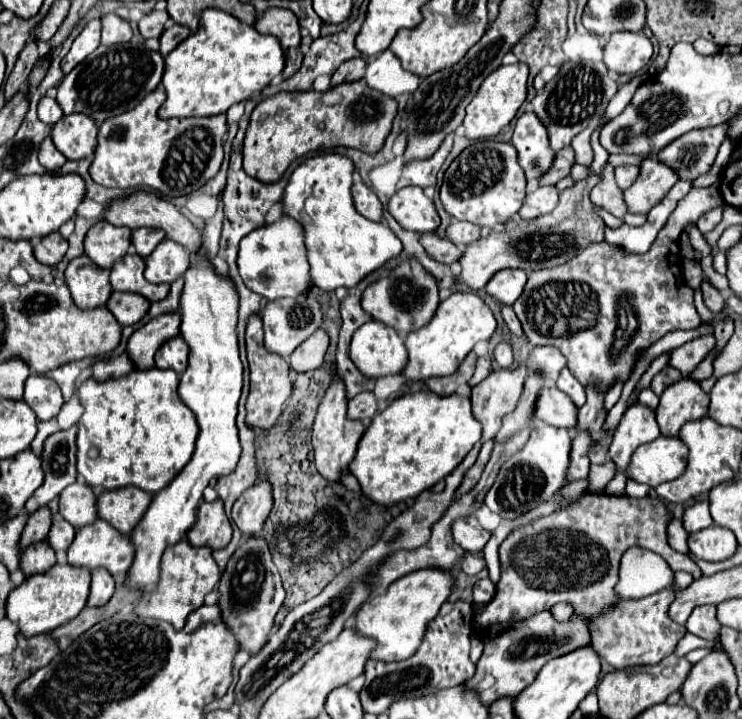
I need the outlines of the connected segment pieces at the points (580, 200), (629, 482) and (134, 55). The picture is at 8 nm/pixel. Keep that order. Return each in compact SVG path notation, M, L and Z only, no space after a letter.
M588 168L590 174L584 180L574 182L574 186L562 190L560 204L554 208L554 212L538 216L534 220L524 218L512 218L504 224L498 224L486 238L480 238L464 248L464 254L460 256L458 264L462 266L460 274L456 276L456 284L468 286L472 290L480 290L486 286L486 282L504 268L522 268L526 272L534 272L540 268L552 268L556 264L564 264L572 258L572 250L582 250L592 242L602 242L604 234L604 222L602 218L592 210L590 202L590 190L602 180L592 168Z
M626 478L626 494L628 494L628 496L644 498L644 496L648 496L648 492L650 492L650 488L648 488L648 486L638 484L638 482L636 482L636 480L632 480L632 478Z
M124 42L114 46L98 46L86 60L82 60L58 86L58 104L64 114L82 112L96 122L132 110L146 94L154 92L160 84L164 58L148 50L144 42Z

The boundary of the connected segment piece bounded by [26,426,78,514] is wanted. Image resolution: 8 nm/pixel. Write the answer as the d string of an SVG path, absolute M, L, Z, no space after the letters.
M72 426L68 430L58 430L46 438L40 456L44 468L44 482L26 502L28 514L46 506L66 486L76 482L76 432L78 428Z

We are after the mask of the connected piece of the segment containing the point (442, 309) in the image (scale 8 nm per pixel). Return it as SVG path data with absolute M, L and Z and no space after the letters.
M454 292L440 302L434 318L420 330L408 334L406 350L408 364L402 372L406 380L426 380L430 376L452 374L458 364L466 358L478 340L488 340L496 330L496 318L484 300L474 292Z

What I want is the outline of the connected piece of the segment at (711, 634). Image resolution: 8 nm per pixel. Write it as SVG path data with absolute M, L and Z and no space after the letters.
M698 606L686 620L686 630L704 640L716 642L716 648L722 652L724 646L720 642L720 624L716 620L716 606Z

